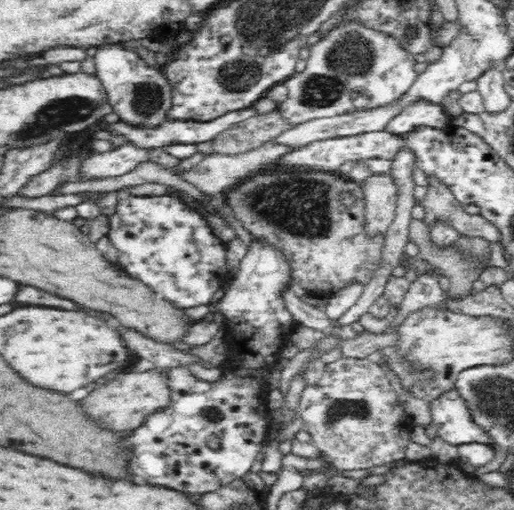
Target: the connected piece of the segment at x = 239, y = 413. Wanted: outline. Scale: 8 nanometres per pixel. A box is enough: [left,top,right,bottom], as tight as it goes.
[128,237,298,494]

